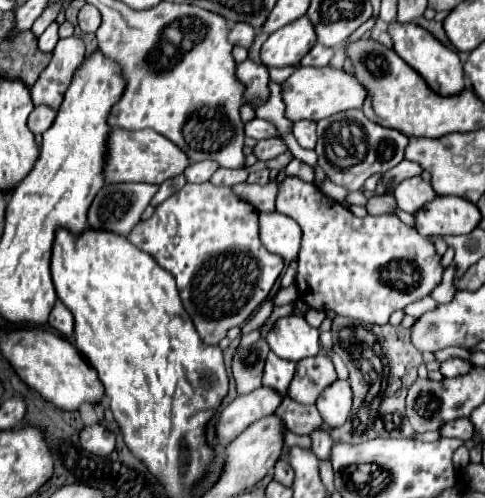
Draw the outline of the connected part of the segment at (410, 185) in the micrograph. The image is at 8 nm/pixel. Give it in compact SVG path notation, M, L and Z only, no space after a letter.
M407 178L403 182L399 182L393 190L391 190L397 206L409 214L417 212L417 208L423 208L429 200L433 200L437 194L431 188L429 182L425 182L423 178Z

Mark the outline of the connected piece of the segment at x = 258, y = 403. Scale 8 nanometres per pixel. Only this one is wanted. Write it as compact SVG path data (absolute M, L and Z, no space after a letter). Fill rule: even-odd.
M267 386L255 388L249 394L237 396L221 412L221 418L217 422L217 436L225 438L227 442L235 440L235 436L239 436L249 424L273 414L281 402L283 402L283 396Z

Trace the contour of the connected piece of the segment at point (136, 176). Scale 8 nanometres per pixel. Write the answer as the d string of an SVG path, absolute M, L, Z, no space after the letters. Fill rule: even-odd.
M113 130L109 134L109 158L105 166L107 182L147 182L163 184L165 180L183 174L191 164L189 156L155 130Z

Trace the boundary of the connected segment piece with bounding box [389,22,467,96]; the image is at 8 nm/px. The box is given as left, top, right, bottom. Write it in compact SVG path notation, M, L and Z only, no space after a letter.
M391 22L389 28L391 36L393 36L393 50L415 70L419 72L419 76L427 82L427 86L441 94L441 96L455 96L457 92L461 92L461 88L467 88L465 78L461 76L461 60L455 52L451 52L449 48L445 48L443 44L439 44L439 40L435 40L427 30L419 28L417 24L399 24L399 22Z

